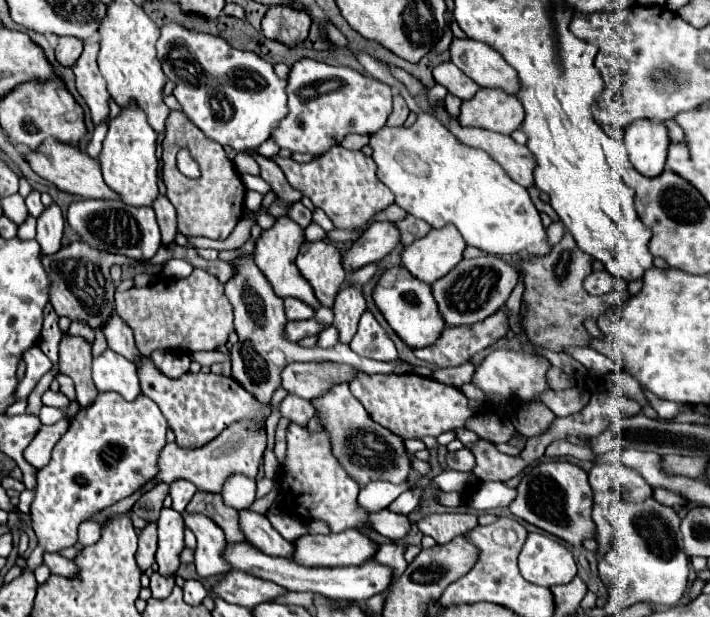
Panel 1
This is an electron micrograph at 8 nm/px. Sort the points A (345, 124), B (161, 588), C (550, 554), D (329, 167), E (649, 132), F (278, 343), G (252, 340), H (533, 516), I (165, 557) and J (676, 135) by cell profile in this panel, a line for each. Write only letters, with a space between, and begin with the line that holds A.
A
B
C
D
E
F G
H
I
J

